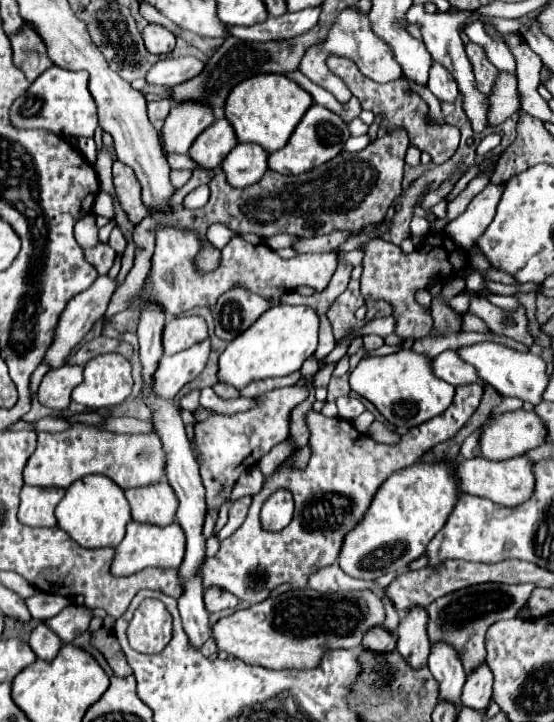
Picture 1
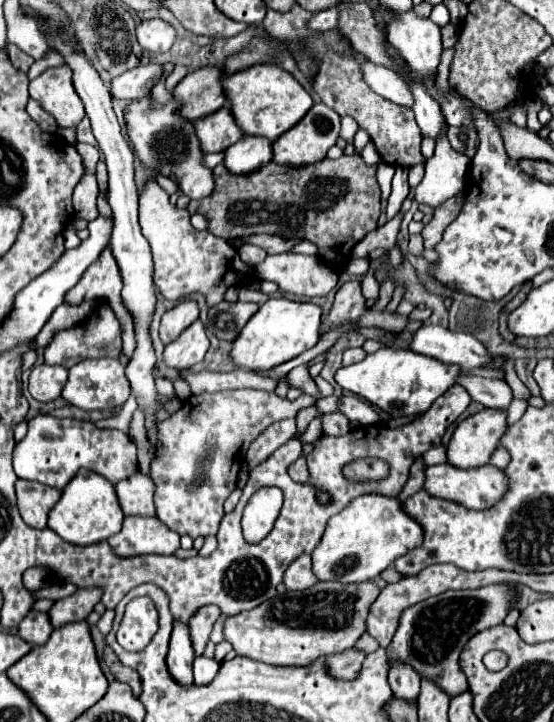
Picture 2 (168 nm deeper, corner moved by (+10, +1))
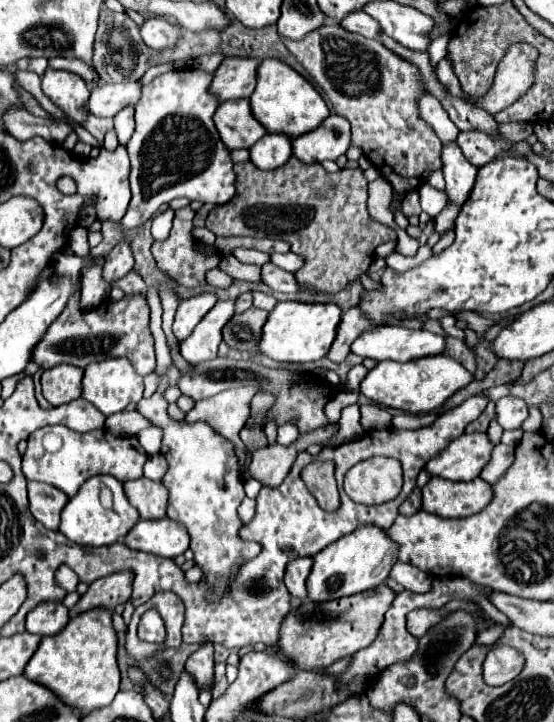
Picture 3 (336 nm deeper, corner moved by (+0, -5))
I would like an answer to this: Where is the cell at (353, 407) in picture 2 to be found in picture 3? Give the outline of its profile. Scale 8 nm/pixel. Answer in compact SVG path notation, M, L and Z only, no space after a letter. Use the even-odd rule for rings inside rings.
M399 414L391 418L391 426L393 428L401 428L401 430L417 430L423 428L427 424L431 424L437 416L435 414L423 414L423 416L413 416L413 414Z

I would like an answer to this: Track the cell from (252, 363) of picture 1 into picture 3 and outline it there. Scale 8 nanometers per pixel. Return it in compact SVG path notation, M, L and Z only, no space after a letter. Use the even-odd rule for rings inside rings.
M279 302L269 320L263 326L259 352L277 362L313 362L329 352L335 338L335 328L341 320L341 310L335 304L303 304L303 302Z

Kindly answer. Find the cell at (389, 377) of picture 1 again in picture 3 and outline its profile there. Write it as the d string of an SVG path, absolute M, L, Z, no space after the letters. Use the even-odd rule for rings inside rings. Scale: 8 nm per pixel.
M427 356L427 360L411 360L411 364L383 360L361 380L359 390L363 396L381 406L397 408L409 414L429 414L471 382L473 374L451 356Z

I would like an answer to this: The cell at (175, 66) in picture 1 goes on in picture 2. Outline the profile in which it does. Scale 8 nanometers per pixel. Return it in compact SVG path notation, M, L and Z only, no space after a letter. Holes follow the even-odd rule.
M159 64L137 66L111 80L111 96L117 100L139 100L149 94L155 80L161 76Z

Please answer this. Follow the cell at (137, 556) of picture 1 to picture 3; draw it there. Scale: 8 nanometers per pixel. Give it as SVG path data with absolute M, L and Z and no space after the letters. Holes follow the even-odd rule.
M169 518L139 520L125 536L125 546L163 558L175 558L189 548L187 530Z

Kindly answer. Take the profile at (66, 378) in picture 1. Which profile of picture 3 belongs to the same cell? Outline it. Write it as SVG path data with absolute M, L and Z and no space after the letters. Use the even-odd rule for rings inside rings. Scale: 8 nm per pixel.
M59 364L55 368L45 370L41 376L43 396L53 406L61 406L61 404L67 404L79 398L81 396L81 376L83 376L83 370L69 366L69 364Z

